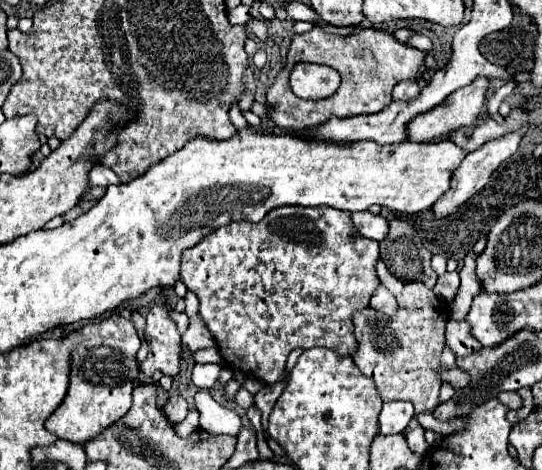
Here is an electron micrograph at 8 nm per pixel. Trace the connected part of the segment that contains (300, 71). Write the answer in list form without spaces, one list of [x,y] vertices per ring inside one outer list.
[[[299,63],[291,71],[291,87],[295,95],[305,99],[319,99],[319,93],[333,93],[337,89],[339,73],[331,67]]]

